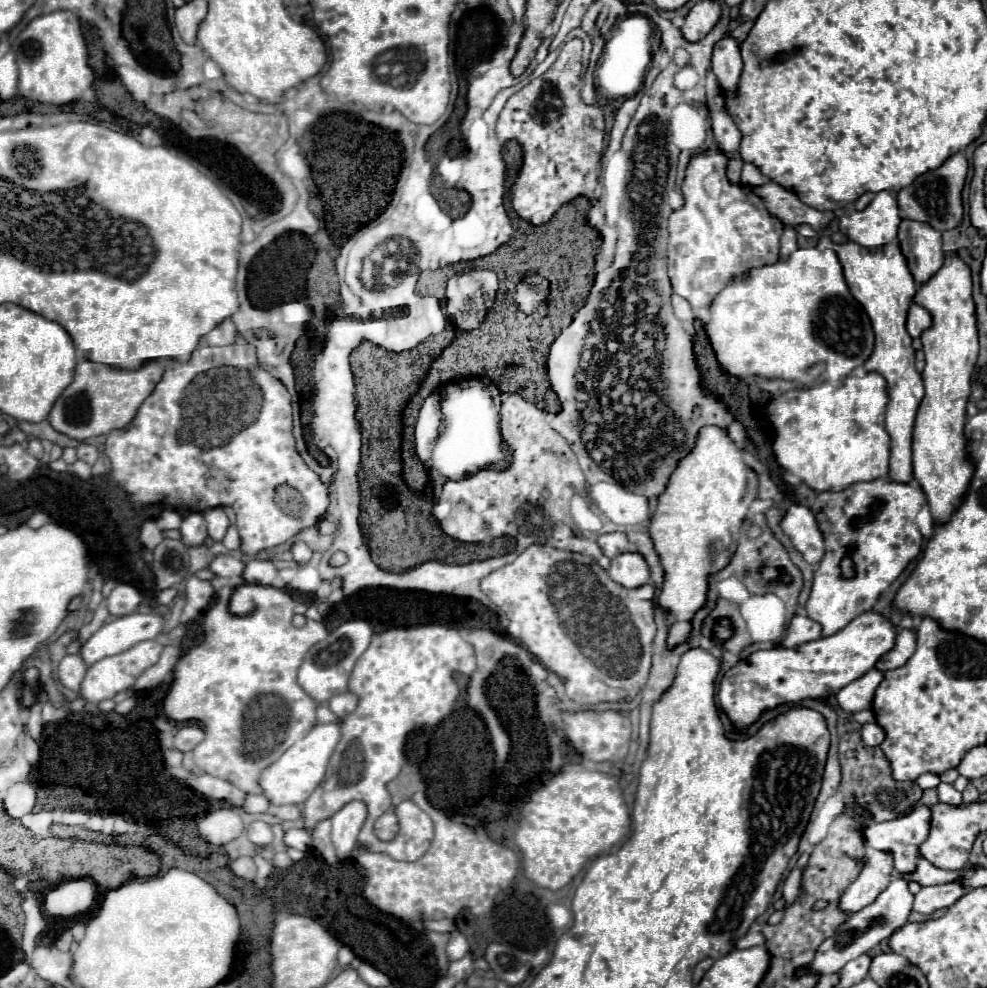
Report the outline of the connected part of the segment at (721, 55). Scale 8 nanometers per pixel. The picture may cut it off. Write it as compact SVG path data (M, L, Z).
M725 36L715 44L711 58L711 70L717 76L717 84L721 86L721 90L725 90L725 100L731 100L737 94L741 68L743 62L739 54L739 44Z

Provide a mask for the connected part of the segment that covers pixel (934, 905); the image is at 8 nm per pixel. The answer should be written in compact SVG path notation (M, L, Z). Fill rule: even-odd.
M949 882L941 886L925 886L919 894L915 894L913 910L921 914L931 914L939 908L949 908L965 894L965 886L961 882Z

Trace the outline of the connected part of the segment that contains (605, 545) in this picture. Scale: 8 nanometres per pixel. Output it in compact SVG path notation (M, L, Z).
M611 532L599 536L599 546L607 558L615 558L617 554L623 554L629 550L629 540L623 532Z

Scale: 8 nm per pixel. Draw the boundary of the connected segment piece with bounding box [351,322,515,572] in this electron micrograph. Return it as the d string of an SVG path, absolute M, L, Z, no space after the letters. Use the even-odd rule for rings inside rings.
M449 322L441 334L435 334L405 352L389 352L371 342L359 344L351 352L351 370L355 376L357 420L363 432L361 454L361 516L359 524L367 538L373 562L389 572L405 572L429 560L451 564L469 564L473 560L487 560L491 556L507 554L515 548L513 538L497 538L491 544L467 544L441 532L439 522L433 518L433 498L423 500L423 492L413 492L401 478L401 412L409 398L417 394L427 376L431 362L455 340L455 326Z

